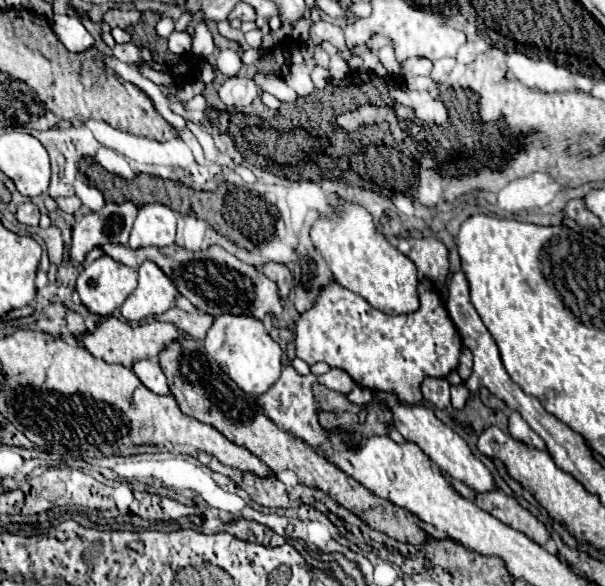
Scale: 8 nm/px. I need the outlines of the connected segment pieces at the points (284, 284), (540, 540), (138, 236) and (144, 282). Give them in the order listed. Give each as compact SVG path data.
M270 264L270 268L268 268L268 266L264 266L264 272L268 272L268 276L276 282L280 297L282 299L286 298L294 285L293 276L290 270L288 270L286 266Z
M486 492L486 494L478 494L476 504L486 510L488 514L492 514L494 518L502 520L504 524L512 526L514 530L526 534L532 542L544 546L546 542L550 542L550 534L546 530L546 526L534 516L530 514L526 508L522 508L512 496L506 496L504 492Z
M162 204L142 206L130 232L128 246L134 250L146 246L172 246L176 234L176 220L178 214Z
M152 262L138 268L138 288L122 304L120 312L128 322L142 322L164 314L176 298L174 284Z

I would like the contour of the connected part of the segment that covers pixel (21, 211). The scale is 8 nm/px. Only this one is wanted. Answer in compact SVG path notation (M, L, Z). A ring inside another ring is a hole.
M24 202L24 204L18 206L16 218L18 218L18 222L22 222L22 224L26 224L26 226L38 226L40 210L38 210L38 206L32 204L32 202Z

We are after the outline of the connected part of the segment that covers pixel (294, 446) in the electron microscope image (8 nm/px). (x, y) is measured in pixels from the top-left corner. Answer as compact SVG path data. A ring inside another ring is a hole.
M186 338L182 342L170 344L160 354L160 366L168 378L168 384L172 388L172 394L180 406L180 410L204 424L214 426L218 432L222 432L230 442L244 446L254 456L258 456L262 462L266 462L274 472L292 470L296 472L300 484L320 488L326 492L336 504L344 506L346 510L354 512L358 518L362 518L370 528L380 530L388 534L394 540L406 542L406 544L426 544L430 540L430 534L422 528L418 516L412 512L372 512L372 492L364 488L360 482L350 478L346 472L342 472L336 464L332 464L326 456L304 444L302 440L294 438L292 434L280 430L258 406L258 402L242 392L224 372L218 368L218 364L208 356L208 352L192 338Z

